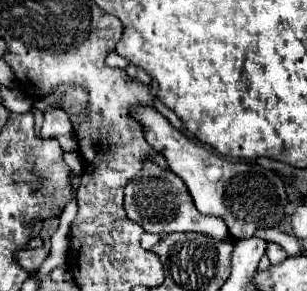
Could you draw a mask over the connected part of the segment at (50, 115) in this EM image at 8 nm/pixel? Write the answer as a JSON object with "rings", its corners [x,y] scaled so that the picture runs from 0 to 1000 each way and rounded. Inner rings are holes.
{"rings":[[[166,368],[147,381],[147,423],[134,436],[134,471],[192,471],[192,464],[225,464],[231,457],[231,423],[225,402],[205,375]]]}

